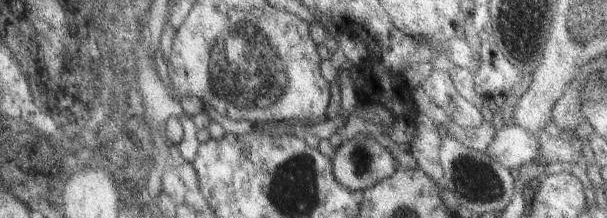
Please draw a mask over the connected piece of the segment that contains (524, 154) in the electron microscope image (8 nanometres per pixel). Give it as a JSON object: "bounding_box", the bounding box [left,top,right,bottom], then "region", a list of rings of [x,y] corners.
{"bounding_box":[483,125,539,170],"region":[[[507,125],[496,131],[495,137],[483,149],[483,153],[509,170],[532,161],[536,157],[537,147],[539,143],[533,133],[515,125]]]}

